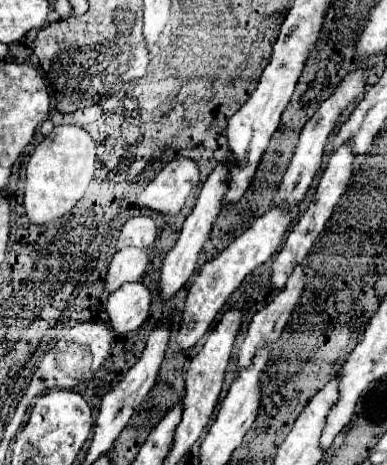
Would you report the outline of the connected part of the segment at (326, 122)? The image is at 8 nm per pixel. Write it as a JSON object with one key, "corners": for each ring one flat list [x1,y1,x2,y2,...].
{"corners":[[360,63,356,65,354,71,350,71,342,83,336,87,336,91,320,105,320,109,314,113,314,117,304,125,304,129,300,131,300,141,294,149,294,157,284,173,284,179,280,183,280,191,274,199,274,205,280,205,282,201,288,201,288,203,294,203,294,201,302,201,308,187,312,185,314,177,318,175,318,171,322,169,322,157,324,157,324,149,326,149,326,143,328,143,328,137,336,125,336,121,340,119,340,115,350,107,354,105,358,99,362,99,362,95,366,93,366,85,368,85,368,75,370,75,370,69]]}

